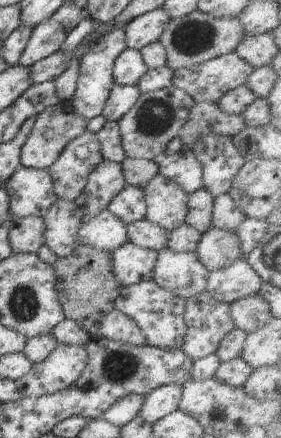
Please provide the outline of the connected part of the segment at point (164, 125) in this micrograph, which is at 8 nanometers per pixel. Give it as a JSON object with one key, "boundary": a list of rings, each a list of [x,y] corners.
{"boundary":[[[174,85],[140,93],[136,104],[117,121],[125,155],[128,158],[153,160],[155,156],[162,154],[168,142],[179,136],[184,122],[190,120],[194,104],[196,101],[190,94]]]}

